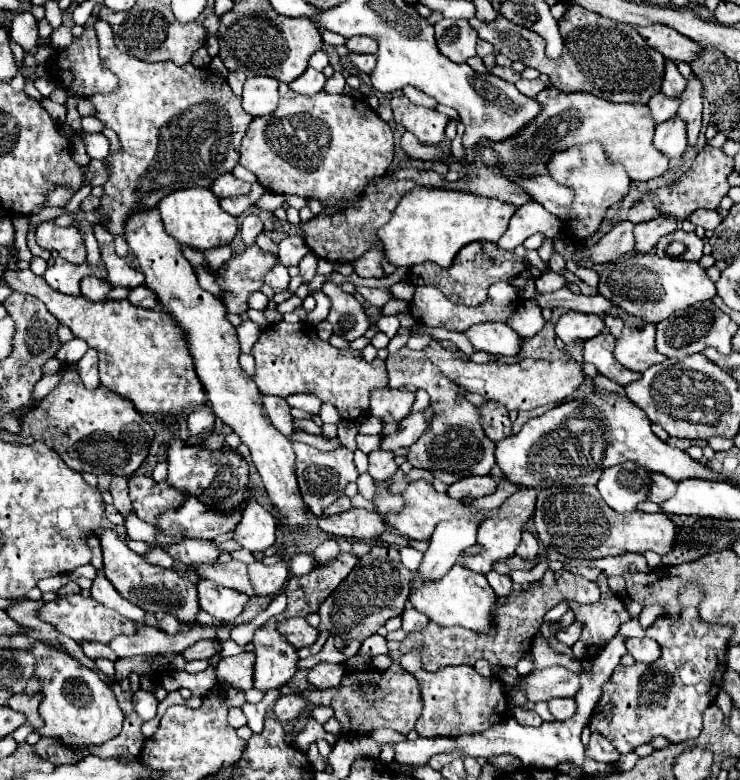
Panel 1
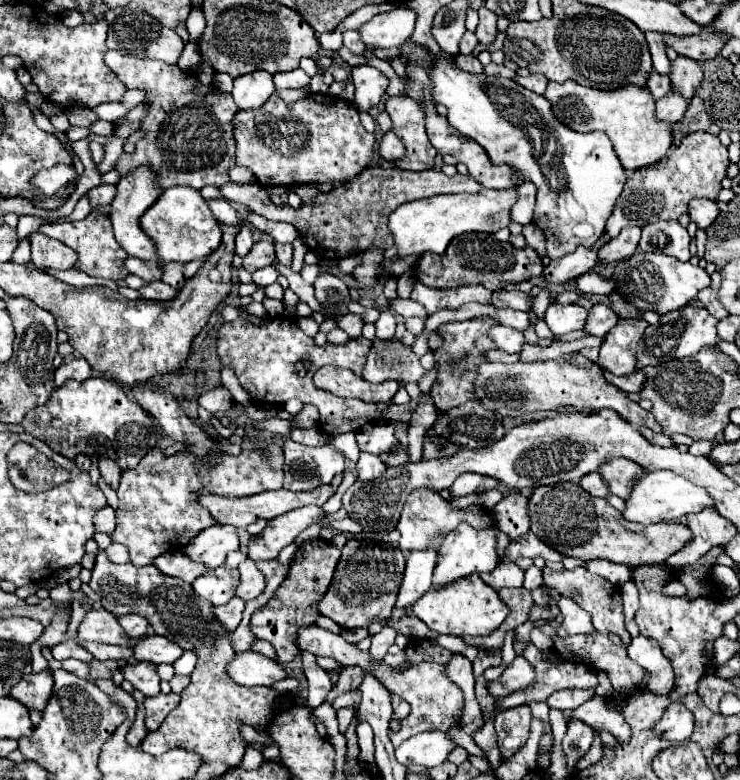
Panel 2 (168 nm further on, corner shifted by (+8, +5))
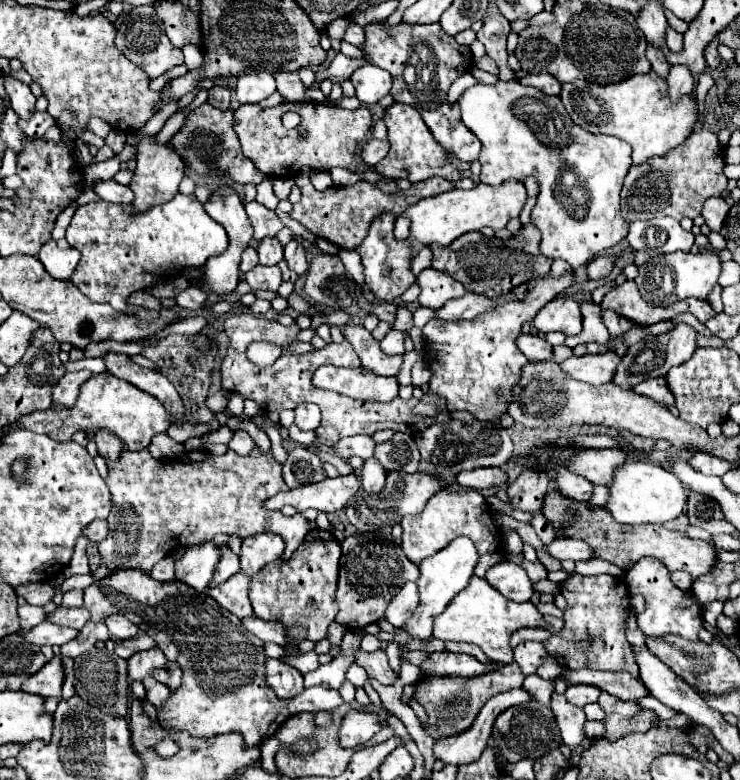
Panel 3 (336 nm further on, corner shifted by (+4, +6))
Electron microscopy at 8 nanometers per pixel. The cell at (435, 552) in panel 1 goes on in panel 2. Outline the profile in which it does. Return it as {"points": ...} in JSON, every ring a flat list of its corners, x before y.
{"points":[[427,549,427,551,413,551,407,557,407,567,405,567,405,577,397,595,397,609,409,609,421,595,429,591,433,569,435,569,435,559,437,559,437,549]]}

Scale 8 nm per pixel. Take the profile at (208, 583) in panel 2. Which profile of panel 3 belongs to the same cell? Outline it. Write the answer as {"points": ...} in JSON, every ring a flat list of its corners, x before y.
{"points":[[225,546,225,554,221,556,221,564,217,564,217,566,219,566,219,568,217,568,217,574,213,576,209,588,213,588,213,586,225,582,227,578,231,578,235,572,241,570,241,566,239,566,239,556,235,556,227,546]]}

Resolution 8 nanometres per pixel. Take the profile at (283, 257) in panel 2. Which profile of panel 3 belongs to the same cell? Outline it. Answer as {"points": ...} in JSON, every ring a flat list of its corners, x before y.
{"points":[[291,240,287,246,285,246,285,260,287,260,287,266,297,272,297,274,303,274,307,270,307,260,305,260,305,248,297,242,297,240]]}

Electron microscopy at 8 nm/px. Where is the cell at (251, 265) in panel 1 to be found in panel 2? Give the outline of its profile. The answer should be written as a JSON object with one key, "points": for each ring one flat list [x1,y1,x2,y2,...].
{"points":[[257,241,253,243,249,255,243,259,243,267,253,273,261,267,267,267,267,265,273,265,275,261,275,243,273,241]]}

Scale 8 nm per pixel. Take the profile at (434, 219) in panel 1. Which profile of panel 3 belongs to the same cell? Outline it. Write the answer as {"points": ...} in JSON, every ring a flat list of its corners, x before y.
{"points":[[479,182,473,190,453,190,447,194,439,194,433,198,423,198,421,202,409,206,405,210,405,218,411,220,411,238,421,244,441,244,449,246,455,238,465,232,481,230,485,226,493,230,501,230,507,226,511,218,517,218,527,200,525,186,521,182,503,182,499,186,489,186]]}

